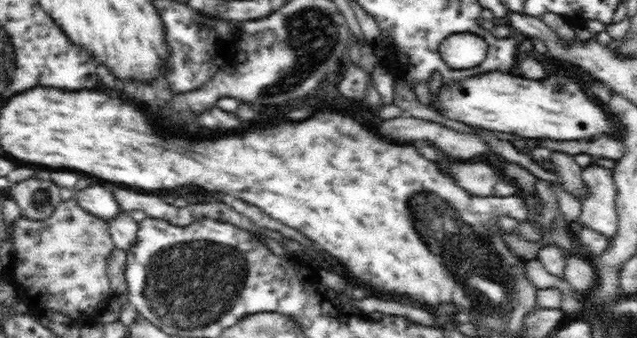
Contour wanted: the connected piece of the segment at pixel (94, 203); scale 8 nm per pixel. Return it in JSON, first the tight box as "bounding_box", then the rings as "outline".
{"bounding_box":[73,185,124,220],"outline":[[[102,185],[74,190],[73,197],[85,211],[102,220],[112,220],[124,213],[112,191]]]}

